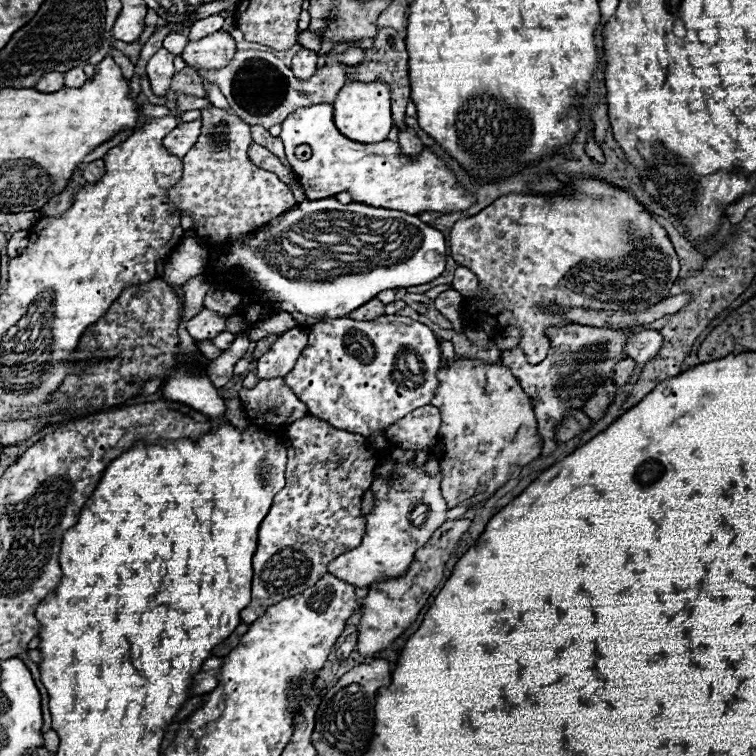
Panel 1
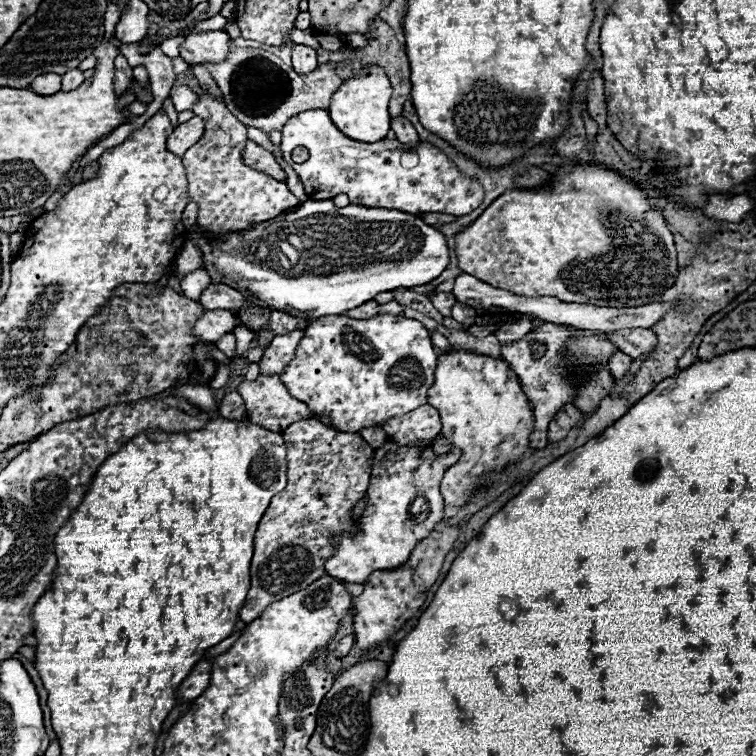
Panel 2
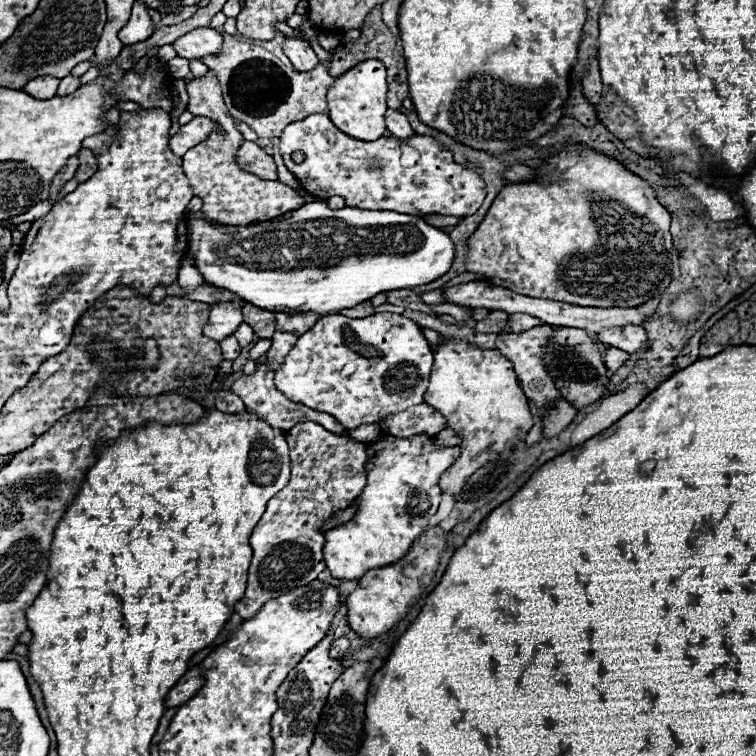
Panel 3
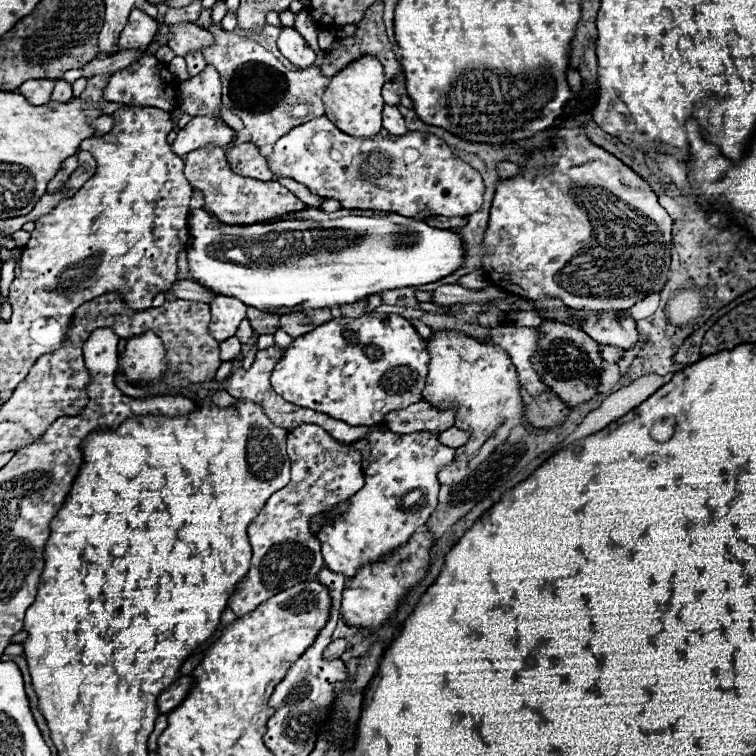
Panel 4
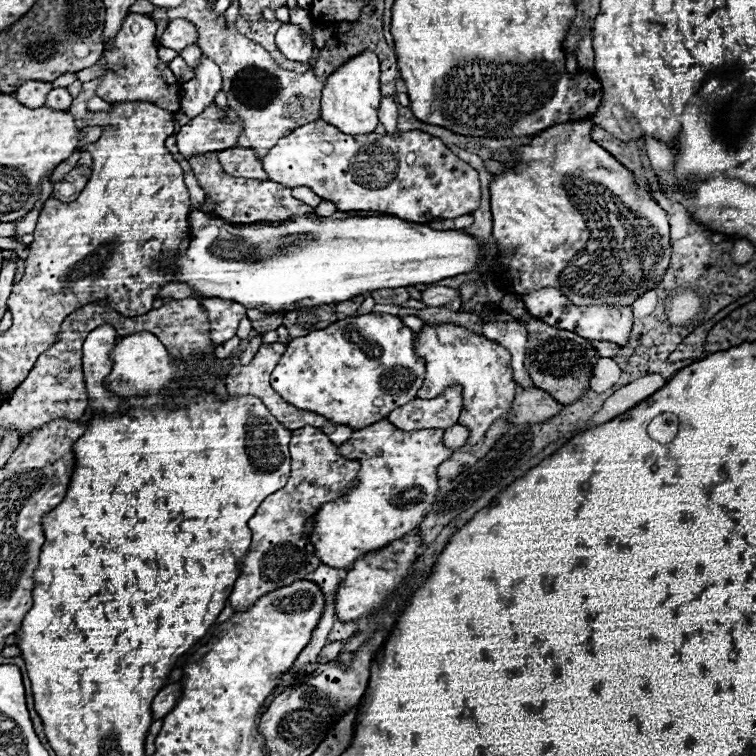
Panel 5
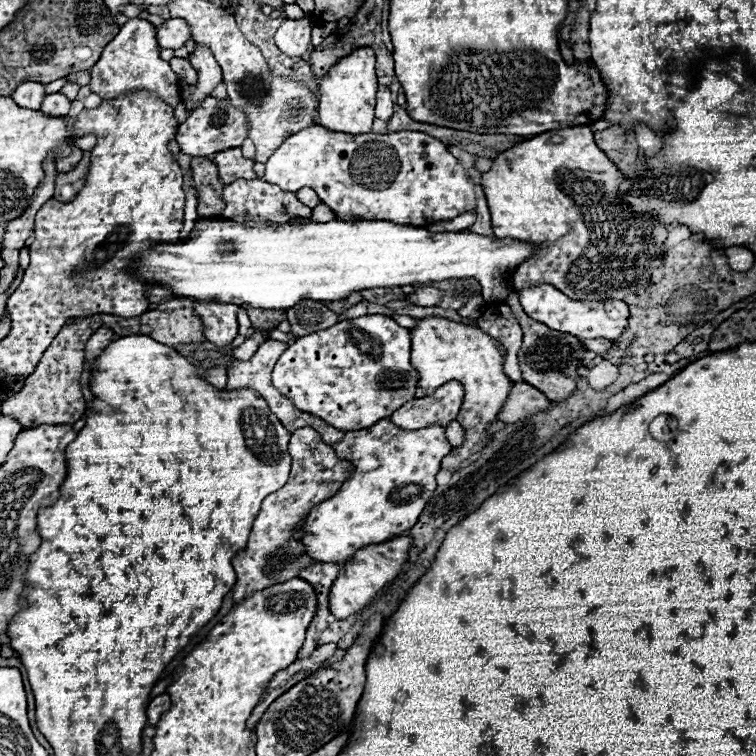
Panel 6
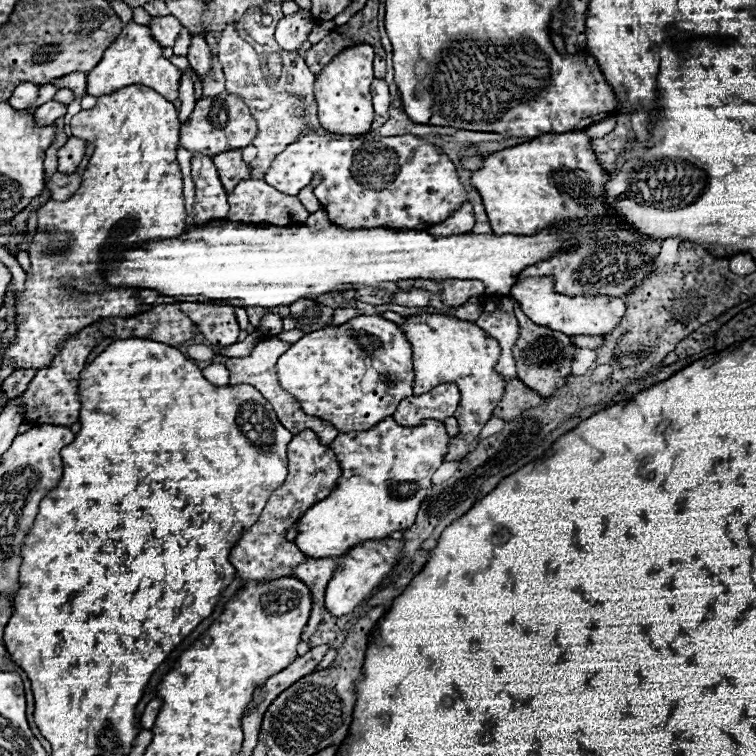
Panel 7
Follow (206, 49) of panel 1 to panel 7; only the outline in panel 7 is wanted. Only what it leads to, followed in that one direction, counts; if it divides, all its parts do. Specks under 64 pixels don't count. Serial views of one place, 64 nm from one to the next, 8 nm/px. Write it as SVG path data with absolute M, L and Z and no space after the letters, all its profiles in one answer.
M162 16L162 18L154 18L154 22L148 24L152 30L152 36L156 42L160 42L162 46L174 46L176 38L182 30L180 20L176 20L174 16Z

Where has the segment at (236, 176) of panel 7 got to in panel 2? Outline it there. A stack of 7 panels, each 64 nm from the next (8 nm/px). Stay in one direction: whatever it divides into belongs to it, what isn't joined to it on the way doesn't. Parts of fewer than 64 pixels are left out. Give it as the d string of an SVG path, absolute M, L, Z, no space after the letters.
M252 140L244 148L244 162L260 172L268 172L270 176L276 176L276 180L286 180L286 172L278 166L276 158Z

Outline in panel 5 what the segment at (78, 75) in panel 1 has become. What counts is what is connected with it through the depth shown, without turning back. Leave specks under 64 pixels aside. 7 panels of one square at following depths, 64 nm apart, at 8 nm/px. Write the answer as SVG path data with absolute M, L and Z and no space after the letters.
M54 88L46 98L46 106L52 110L68 110L70 104L72 104L72 96L68 88Z

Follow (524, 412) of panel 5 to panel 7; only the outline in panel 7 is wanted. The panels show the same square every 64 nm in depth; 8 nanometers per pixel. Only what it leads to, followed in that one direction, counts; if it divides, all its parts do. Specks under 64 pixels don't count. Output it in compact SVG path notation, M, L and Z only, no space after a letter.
M506 380L506 392L504 392L504 398L500 400L494 416L502 418L502 420L514 420L524 410L540 406L542 400L544 398L540 394L530 390L520 380Z

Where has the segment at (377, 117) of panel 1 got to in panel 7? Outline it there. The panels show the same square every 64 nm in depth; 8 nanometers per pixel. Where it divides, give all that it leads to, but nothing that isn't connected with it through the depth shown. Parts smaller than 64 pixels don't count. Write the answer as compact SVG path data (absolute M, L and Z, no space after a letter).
M356 44L332 58L332 62L316 76L314 94L318 102L318 118L324 130L334 134L366 134L374 120L370 84L374 80L372 72L374 50L370 44Z

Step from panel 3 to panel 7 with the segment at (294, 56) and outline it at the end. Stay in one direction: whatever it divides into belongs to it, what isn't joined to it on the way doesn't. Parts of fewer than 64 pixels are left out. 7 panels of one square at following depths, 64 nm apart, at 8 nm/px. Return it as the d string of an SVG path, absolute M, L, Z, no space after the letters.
M300 10L294 16L284 16L276 26L278 46L286 52L298 52L300 46L308 40L314 24L316 20L312 20L312 14L306 10Z

